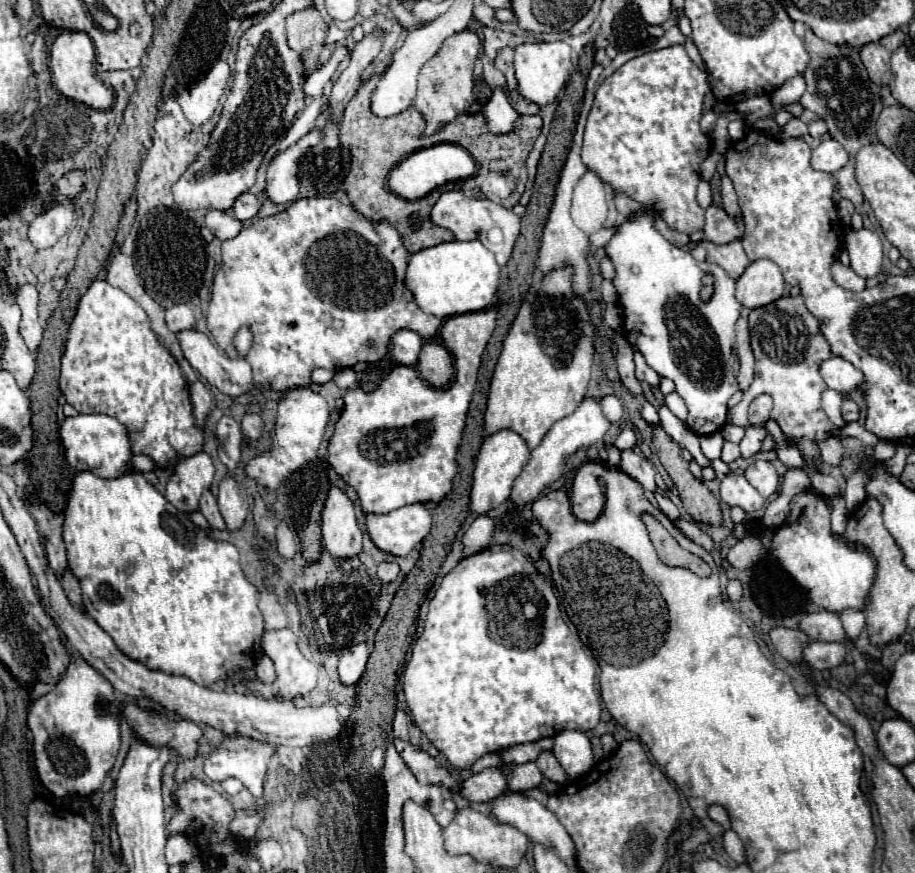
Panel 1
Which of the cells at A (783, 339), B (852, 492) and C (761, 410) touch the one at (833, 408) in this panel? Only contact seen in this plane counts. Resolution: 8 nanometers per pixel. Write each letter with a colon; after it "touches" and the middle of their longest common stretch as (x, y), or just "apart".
A: touches (824, 410)
B: apart
C: apart

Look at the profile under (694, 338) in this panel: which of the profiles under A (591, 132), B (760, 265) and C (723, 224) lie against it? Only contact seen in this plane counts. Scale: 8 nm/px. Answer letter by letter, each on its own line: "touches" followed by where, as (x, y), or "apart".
A: touches (658, 209)
B: touches (736, 297)
C: apart

